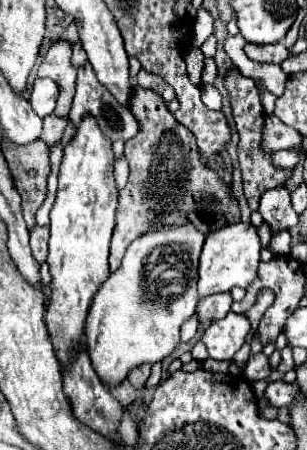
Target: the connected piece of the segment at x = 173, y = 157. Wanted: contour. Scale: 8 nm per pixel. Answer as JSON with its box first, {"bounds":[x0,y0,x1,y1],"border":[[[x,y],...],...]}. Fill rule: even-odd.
{"bounds":[109,87,241,273],"border":[[[135,87],[129,105],[141,125],[141,131],[125,143],[125,157],[131,173],[125,189],[119,191],[117,223],[113,229],[109,255],[111,273],[119,267],[129,243],[155,225],[185,225],[189,221],[189,213],[197,213],[203,219],[213,219],[217,213],[223,213],[227,223],[237,223],[241,219],[239,203],[231,187],[201,159],[195,145],[195,135],[175,121],[163,97],[155,91]],[[207,197],[213,197],[213,201],[205,203]]]}

